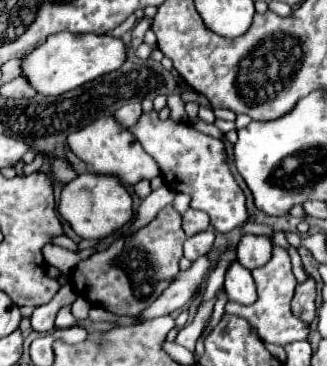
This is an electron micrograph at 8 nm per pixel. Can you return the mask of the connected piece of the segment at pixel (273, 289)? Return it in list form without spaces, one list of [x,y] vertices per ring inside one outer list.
[[[273,246],[271,260],[265,266],[255,268],[251,274],[253,274],[253,280],[255,280],[257,292],[259,292],[257,302],[251,304],[251,306],[241,306],[241,304],[227,302],[225,304],[225,312],[227,314],[241,316],[249,324],[253,324],[257,328],[259,338],[263,342],[271,342],[271,344],[285,346],[285,344],[295,342],[295,340],[307,340],[307,336],[309,336],[309,324],[305,324],[303,320],[295,318],[291,314],[291,308],[289,308],[289,302],[291,302],[293,290],[297,286],[297,280],[295,280],[293,272],[291,272],[291,258],[289,258],[287,250],[281,248],[281,246]]]

